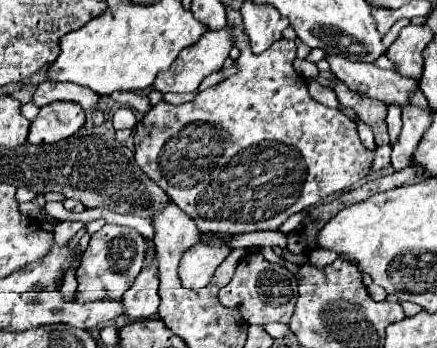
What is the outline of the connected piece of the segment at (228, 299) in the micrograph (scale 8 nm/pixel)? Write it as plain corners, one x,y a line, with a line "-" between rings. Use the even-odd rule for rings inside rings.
248,253
240,259
232,281
220,289
220,303
224,307
234,307
242,313
248,323
264,325
272,321
290,323
298,299
296,277
278,263
268,263
260,253

